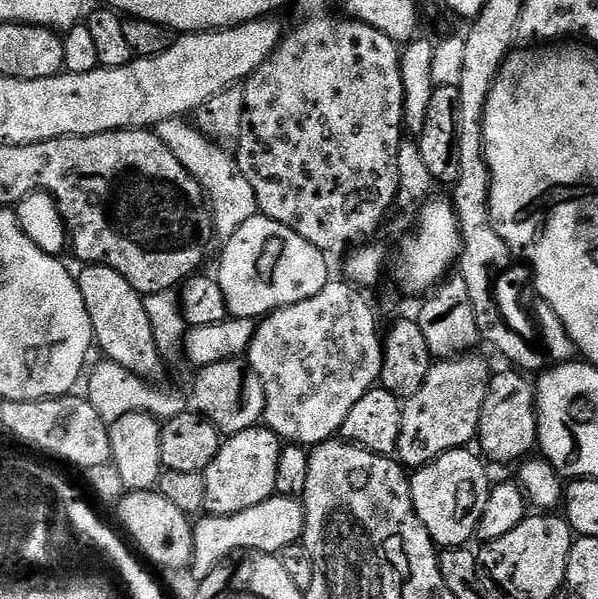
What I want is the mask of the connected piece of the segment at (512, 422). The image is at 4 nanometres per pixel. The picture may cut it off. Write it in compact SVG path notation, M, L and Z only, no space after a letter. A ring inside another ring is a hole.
M505 368L505 373L493 372L488 385L486 403L482 403L482 415L478 423L479 452L489 462L516 461L527 458L538 445L538 419L536 418L536 386L523 372Z

